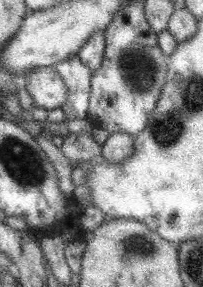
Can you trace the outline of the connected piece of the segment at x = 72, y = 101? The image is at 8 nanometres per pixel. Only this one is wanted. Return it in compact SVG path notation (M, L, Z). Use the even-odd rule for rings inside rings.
M77 54L70 56L67 60L59 61L54 65L54 68L67 91L65 102L60 108L63 111L65 121L86 119L91 69L77 58Z

